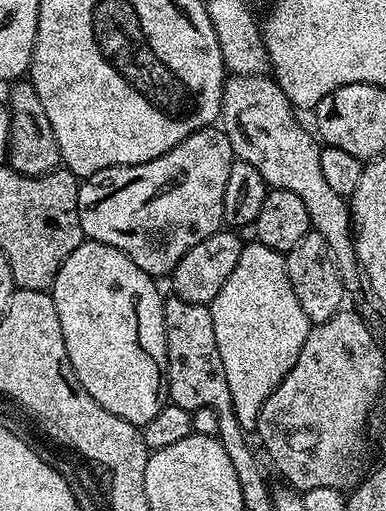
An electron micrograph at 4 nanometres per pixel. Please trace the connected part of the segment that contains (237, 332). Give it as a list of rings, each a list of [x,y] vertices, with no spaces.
[[[260,241],[245,243],[226,285],[209,304],[232,409],[240,422],[255,422],[260,417],[266,398],[290,374],[308,337],[310,325],[298,298],[294,298],[284,257]]]

